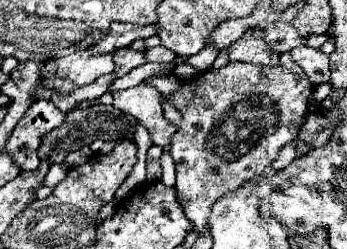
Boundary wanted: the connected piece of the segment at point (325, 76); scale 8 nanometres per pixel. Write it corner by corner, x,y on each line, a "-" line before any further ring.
301,46
291,50
293,60
303,68
303,72
307,74
307,78
311,80
311,84
319,86
323,82
329,80
329,56
323,54
321,50
309,48
309,46

